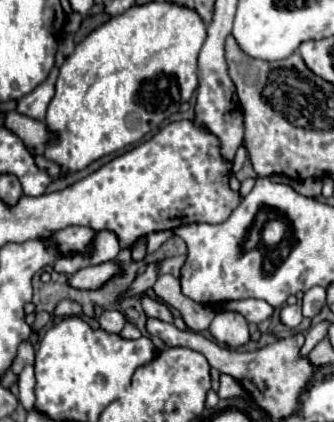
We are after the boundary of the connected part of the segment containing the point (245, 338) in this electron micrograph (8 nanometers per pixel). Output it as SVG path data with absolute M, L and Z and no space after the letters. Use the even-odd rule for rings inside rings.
M219 311L209 327L215 341L227 347L241 347L249 343L249 327L247 321L233 311Z

